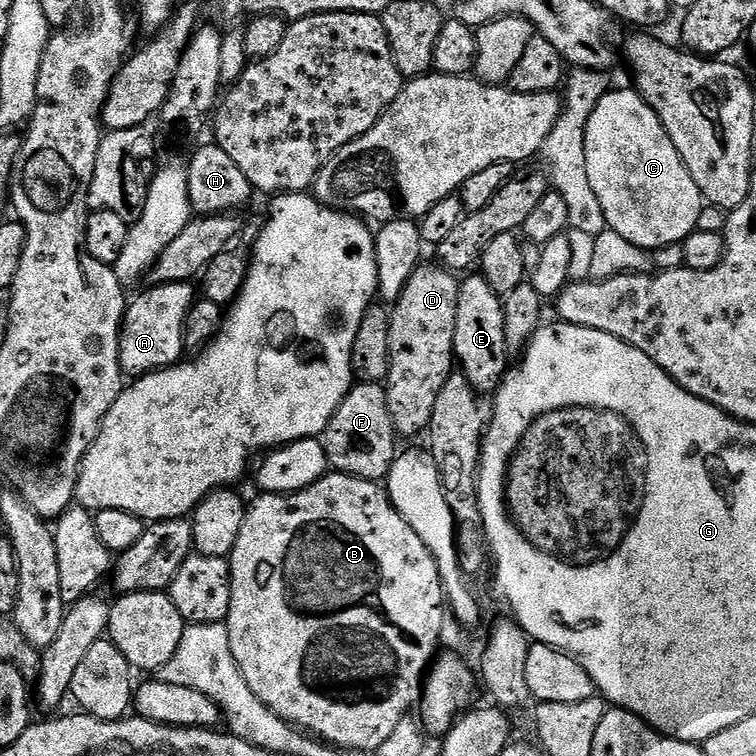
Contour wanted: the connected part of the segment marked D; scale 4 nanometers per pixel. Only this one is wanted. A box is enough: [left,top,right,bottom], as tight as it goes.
[383,266,460,438]

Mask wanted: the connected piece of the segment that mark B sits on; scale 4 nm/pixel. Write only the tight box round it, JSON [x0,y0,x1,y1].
[226,471,446,754]

